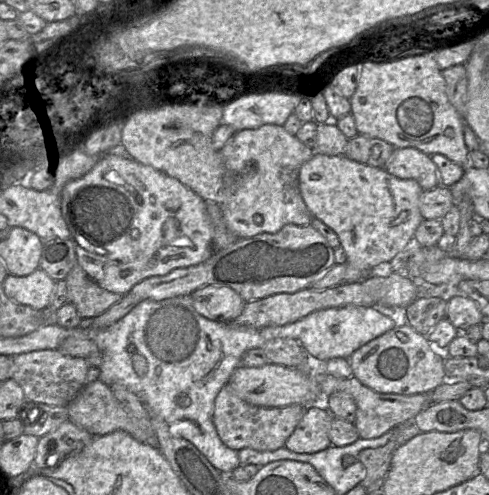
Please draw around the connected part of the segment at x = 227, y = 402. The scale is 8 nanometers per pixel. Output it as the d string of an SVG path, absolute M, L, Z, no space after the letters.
M226 384L215 398L213 422L221 441L232 450L274 451L285 446L305 412L306 407L301 405L278 408L251 405L240 399Z

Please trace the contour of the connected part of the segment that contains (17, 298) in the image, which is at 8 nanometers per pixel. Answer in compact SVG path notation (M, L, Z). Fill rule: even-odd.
M38 268L27 276L8 274L2 287L11 300L43 311L50 305L55 284L54 279Z

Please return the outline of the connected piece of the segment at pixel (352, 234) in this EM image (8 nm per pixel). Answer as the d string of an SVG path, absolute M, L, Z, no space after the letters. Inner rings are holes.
M315 152L301 166L298 181L301 196L312 218L321 220L337 234L347 255L346 263L361 272L370 272L370 276L377 276L382 271L380 268L387 269L394 264L399 255L414 243L415 231L424 220L419 209L423 189L417 181L397 178L384 168L362 164L345 155L329 156Z

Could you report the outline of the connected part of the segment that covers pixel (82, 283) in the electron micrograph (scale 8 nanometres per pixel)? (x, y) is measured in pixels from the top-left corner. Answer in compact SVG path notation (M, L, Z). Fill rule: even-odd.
M76 263L66 279L68 302L73 304L81 319L95 318L122 299L122 295L100 287Z

